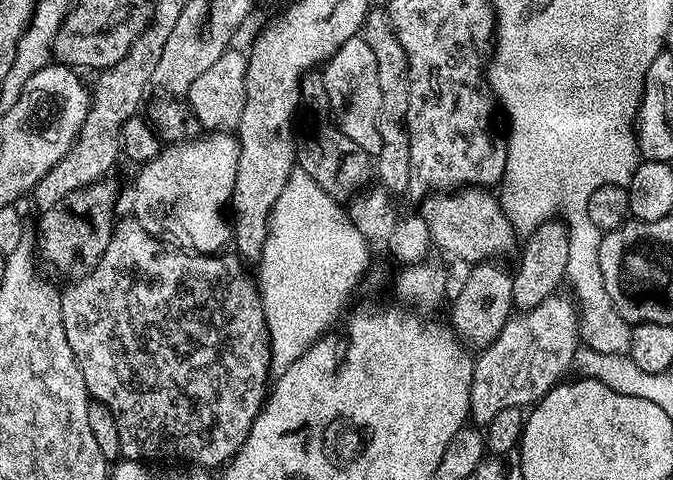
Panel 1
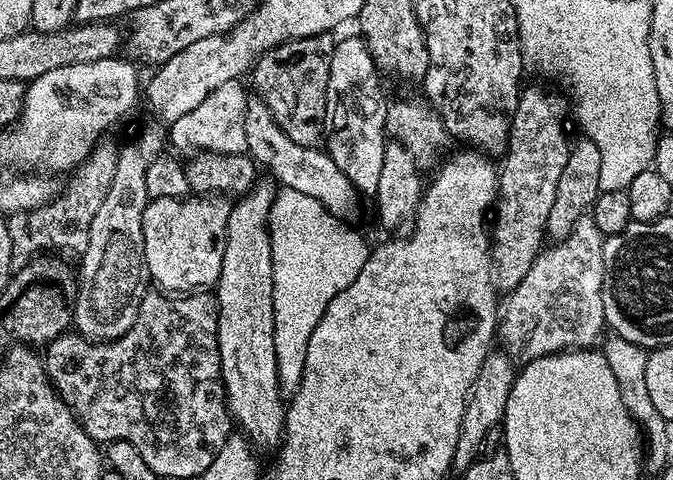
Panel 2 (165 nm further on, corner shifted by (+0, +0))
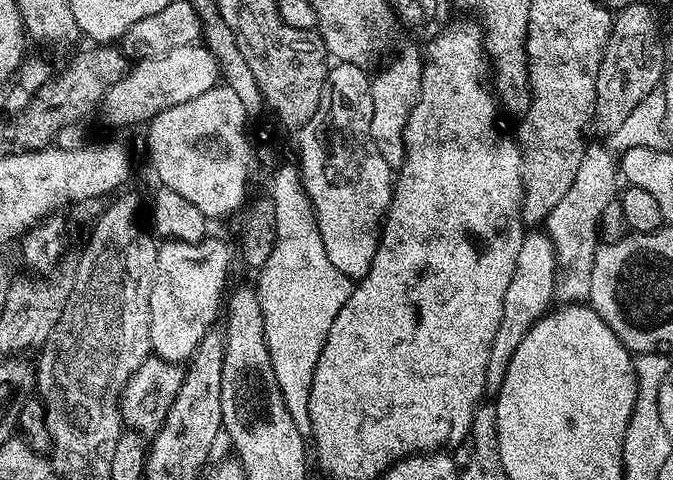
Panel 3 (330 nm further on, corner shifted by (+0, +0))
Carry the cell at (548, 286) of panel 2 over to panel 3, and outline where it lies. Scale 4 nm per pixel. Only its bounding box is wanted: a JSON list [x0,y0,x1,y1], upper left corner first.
[546,143,618,304]

